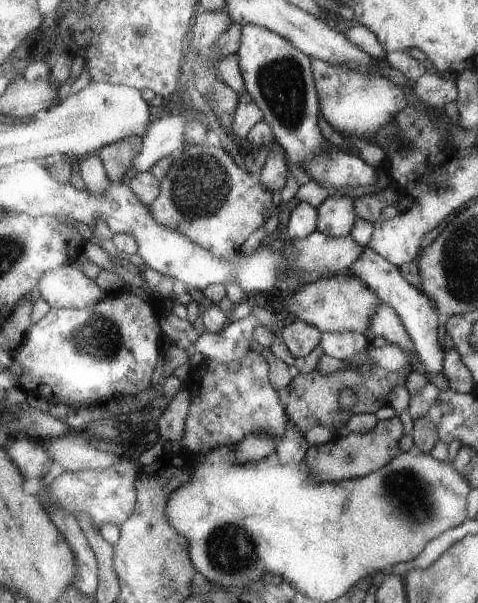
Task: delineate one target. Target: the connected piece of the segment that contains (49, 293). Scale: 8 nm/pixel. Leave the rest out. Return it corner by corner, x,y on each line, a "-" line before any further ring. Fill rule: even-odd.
75,264
60,265
58,269
46,271
36,291
52,308
90,307
104,301
108,294

